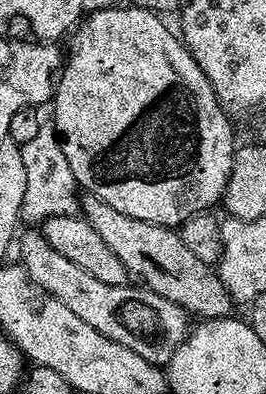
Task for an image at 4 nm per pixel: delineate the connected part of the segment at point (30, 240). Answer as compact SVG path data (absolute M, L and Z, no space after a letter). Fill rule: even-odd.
M40 231L23 233L19 237L19 245L21 241L19 261L42 294L63 303L67 311L75 311L75 315L79 315L79 319L83 319L87 327L95 327L99 335L123 347L131 347L131 351L147 359L147 363L168 366L171 355L175 355L175 351L191 328L190 314L186 313L183 307L171 303L171 299L163 299L163 295L133 283L123 285L99 283L95 275L87 275L83 267L59 255L59 251L55 251L55 247L47 243L47 239Z

